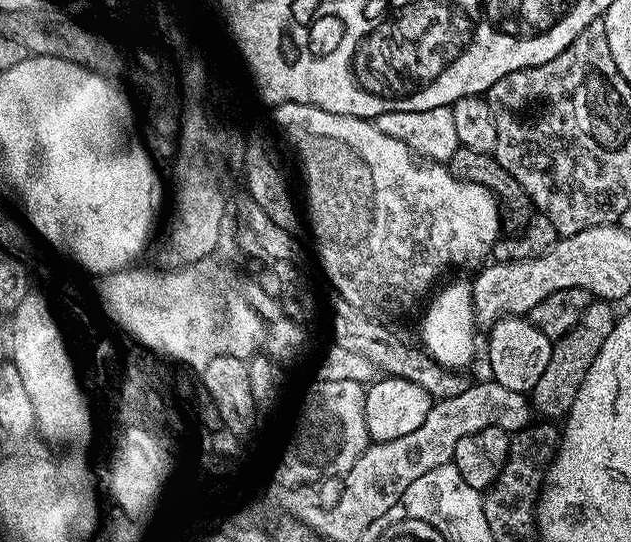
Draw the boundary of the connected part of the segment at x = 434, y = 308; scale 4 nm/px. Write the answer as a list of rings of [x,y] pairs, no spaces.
[[[470,282],[451,283],[439,296],[437,295],[426,304],[427,312],[419,323],[418,342],[440,365],[452,371],[462,372],[465,369],[463,367],[469,366],[474,361],[475,354],[478,351],[480,354],[481,351],[481,335],[479,339],[478,333],[475,332],[475,292]]]

